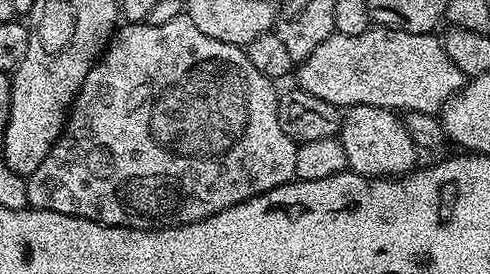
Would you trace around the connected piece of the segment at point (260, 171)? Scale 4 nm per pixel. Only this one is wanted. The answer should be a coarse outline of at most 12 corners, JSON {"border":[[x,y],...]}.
{"border":[[188,16],[126,24],[26,178],[152,230],[295,181],[279,91]]}

